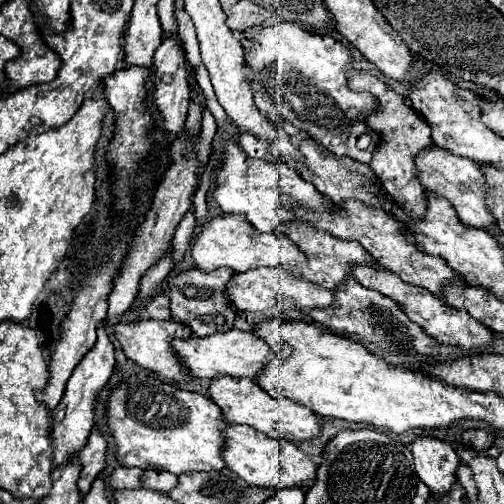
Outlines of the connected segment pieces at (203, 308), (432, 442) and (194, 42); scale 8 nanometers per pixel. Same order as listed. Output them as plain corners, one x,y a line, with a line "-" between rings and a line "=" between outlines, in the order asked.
220,267
212,273
190,269
178,273
168,281
168,297
170,297
170,311
172,317
184,325
188,325
196,337
208,337
214,333
224,333
234,327
236,307
228,299
228,279
232,279
230,267
=
414,437
414,465
422,483
428,485
434,499
444,499
456,483
456,451
450,443
432,437
=
182,9
182,11
176,11
174,13
176,17
176,23
178,23
178,33
180,33
180,39
184,41
184,47
186,47
186,55
188,55
188,63
194,69
193,78
196,78
198,73
198,67
202,63
200,56
200,49
198,49
198,39
196,39
196,31
194,31
194,23
192,19
188,17
188,13

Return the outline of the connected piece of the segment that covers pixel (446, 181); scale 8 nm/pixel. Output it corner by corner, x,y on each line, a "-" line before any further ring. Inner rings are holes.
432,147
428,151
418,153
416,167
420,171
422,187
432,191
434,195
446,197
466,227
488,229
490,225
494,225
494,215
490,215
488,205
486,205
488,183
484,179
484,169
478,163
474,163
472,159
466,159
466,157
456,157
450,151

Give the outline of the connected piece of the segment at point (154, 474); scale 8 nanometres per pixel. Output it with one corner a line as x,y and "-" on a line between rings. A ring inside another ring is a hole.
148,471
148,473
144,473
142,483
146,489
168,493
168,491
172,491
172,487
176,487
178,477
172,475
170,471

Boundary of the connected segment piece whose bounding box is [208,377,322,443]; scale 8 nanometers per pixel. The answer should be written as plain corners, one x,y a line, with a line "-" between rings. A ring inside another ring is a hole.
216,377
210,383
210,399
222,409
224,419
228,423
240,423
240,425
250,425
256,431
262,431
274,439
284,439
292,443
302,443
302,441
312,441
320,437
322,427
320,419
316,417
314,411
308,407
298,405
296,401
290,399
276,399
270,397
268,391
264,391
256,381
252,379
236,379
236,377

